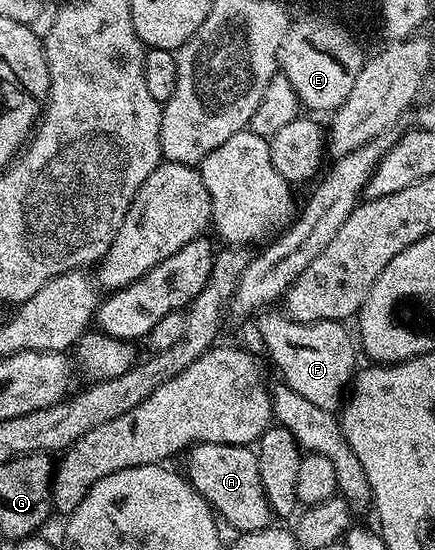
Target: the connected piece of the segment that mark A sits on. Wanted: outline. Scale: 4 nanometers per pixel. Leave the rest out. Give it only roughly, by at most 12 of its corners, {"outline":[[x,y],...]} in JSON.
{"outline":[[199,442],[185,477],[239,533],[274,514],[251,447]]}

